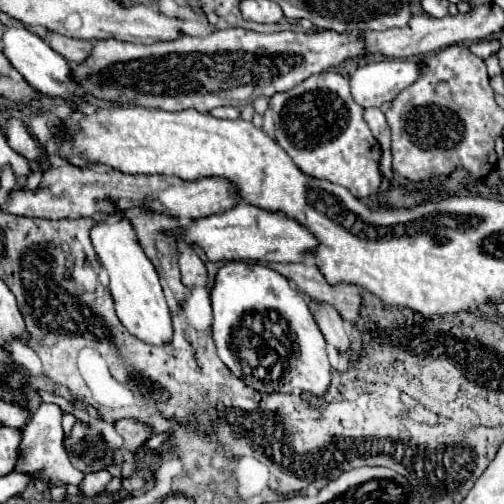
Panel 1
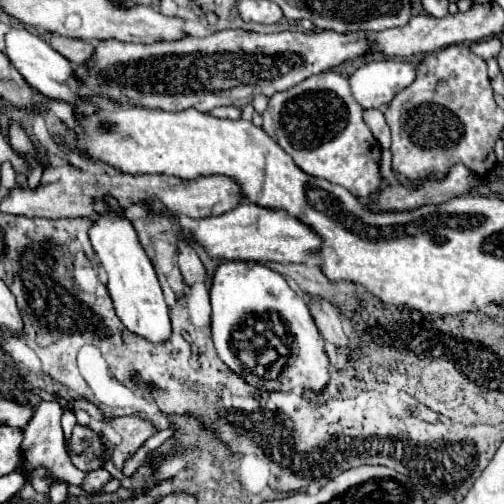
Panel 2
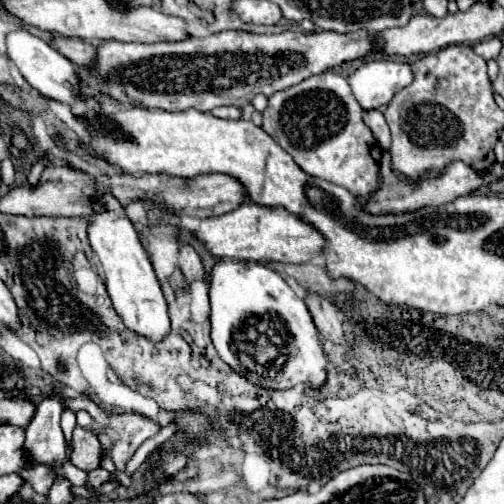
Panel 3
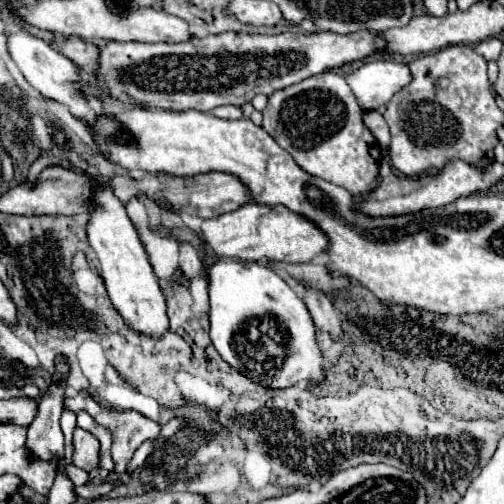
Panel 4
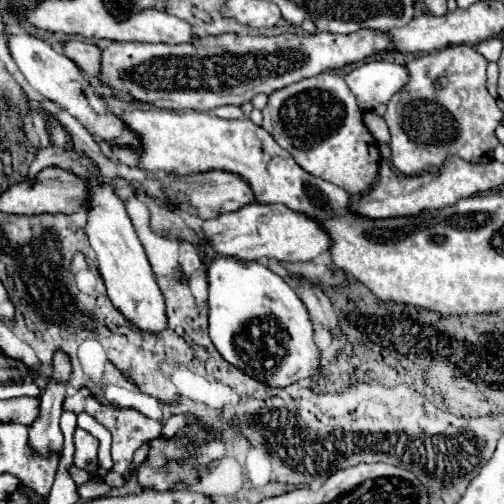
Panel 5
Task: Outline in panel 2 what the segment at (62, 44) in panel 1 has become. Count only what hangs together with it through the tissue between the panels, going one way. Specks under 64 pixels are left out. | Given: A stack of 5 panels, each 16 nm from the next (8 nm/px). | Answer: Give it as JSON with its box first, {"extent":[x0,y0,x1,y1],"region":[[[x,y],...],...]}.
{"extent":[50,34,94,66],"region":[[[52,34],[50,46],[76,66],[86,66],[92,60],[92,52],[94,52],[94,46],[90,42],[80,38],[66,38],[58,34]]]}

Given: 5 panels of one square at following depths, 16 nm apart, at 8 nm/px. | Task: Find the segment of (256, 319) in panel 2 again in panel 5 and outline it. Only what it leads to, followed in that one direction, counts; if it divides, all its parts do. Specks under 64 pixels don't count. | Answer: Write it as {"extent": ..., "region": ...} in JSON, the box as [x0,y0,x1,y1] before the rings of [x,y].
{"extent":[202,238,318,386],"region":[[[202,238],[202,258],[208,272],[208,322],[210,322],[210,338],[218,352],[232,366],[242,372],[262,380],[268,386],[288,386],[306,376],[318,376],[318,348],[312,340],[312,324],[306,306],[296,296],[296,292],[274,274],[270,268],[260,262],[244,262],[232,256],[220,256],[210,250],[208,242]]]}

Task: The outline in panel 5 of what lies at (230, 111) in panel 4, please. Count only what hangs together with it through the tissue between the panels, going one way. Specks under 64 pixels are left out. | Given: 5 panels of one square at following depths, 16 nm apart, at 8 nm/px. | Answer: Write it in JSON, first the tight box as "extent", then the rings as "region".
{"extent":[214,106,244,120],"region":[[[220,106],[214,110],[216,116],[226,118],[226,120],[234,120],[234,118],[244,118],[244,112],[240,106]]]}

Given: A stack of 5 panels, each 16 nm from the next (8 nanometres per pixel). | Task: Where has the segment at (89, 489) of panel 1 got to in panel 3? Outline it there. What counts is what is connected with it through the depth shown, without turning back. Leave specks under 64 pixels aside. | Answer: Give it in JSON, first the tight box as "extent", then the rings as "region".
{"extent":[88,468,110,486],"region":[[[104,468],[92,470],[92,472],[88,472],[88,486],[100,486],[108,480],[108,476],[110,476],[110,472],[104,470]]]}

